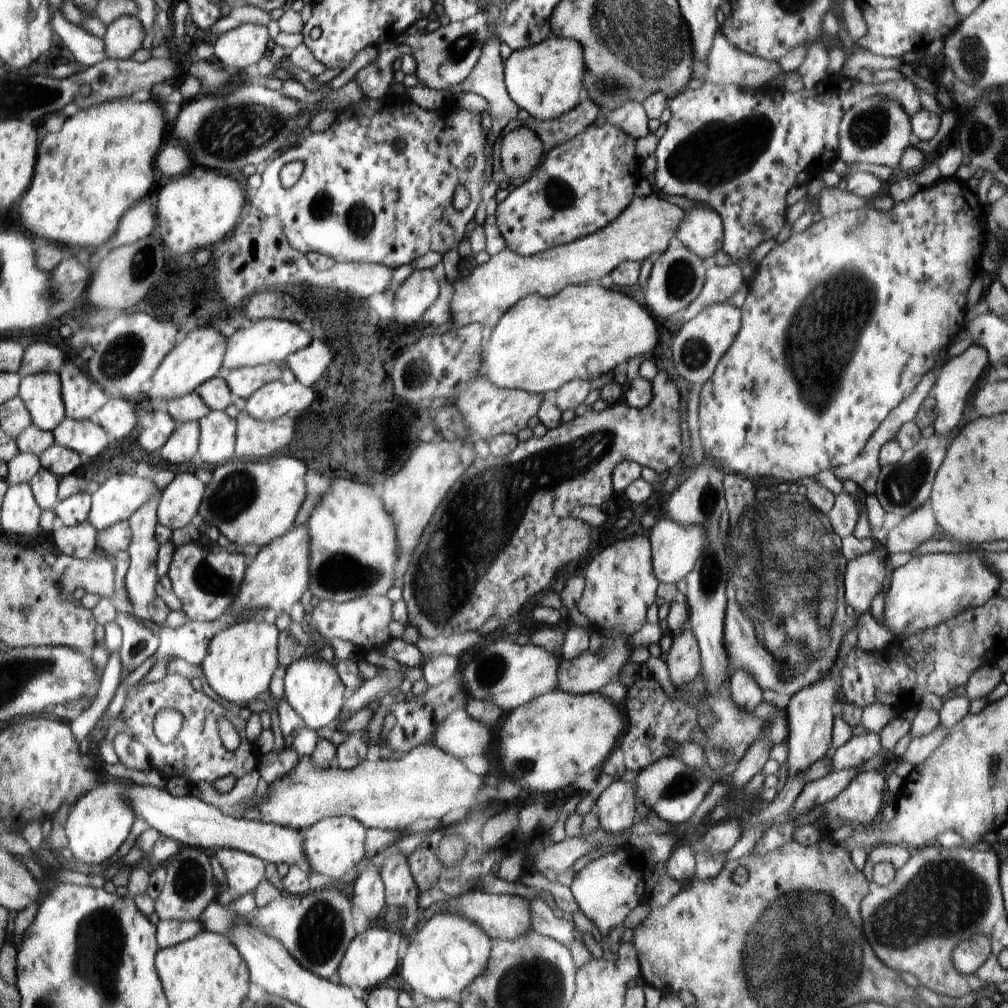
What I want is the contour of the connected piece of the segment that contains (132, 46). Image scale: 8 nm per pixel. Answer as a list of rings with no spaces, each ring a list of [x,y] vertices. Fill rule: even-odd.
[[[121,16],[109,26],[105,38],[110,58],[132,59],[144,46],[146,34],[143,20],[139,16]]]

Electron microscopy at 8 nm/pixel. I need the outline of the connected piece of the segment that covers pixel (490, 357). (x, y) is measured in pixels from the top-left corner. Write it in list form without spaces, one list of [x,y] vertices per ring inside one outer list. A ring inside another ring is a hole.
[[[598,283],[572,285],[571,287],[563,288],[558,295],[553,297],[543,297],[540,295],[528,295],[520,302],[516,303],[506,315],[503,316],[500,323],[493,328],[490,339],[486,346],[481,347],[481,366],[485,366],[487,374],[483,375],[485,379],[489,380],[489,384],[497,387],[506,387],[507,389],[520,389],[529,393],[536,393],[539,395],[548,394],[550,391],[557,392],[563,384],[570,383],[572,379],[582,379],[592,381],[598,377],[598,374],[606,374],[612,372],[618,364],[630,360],[630,358],[643,357],[650,354],[656,343],[658,342],[658,328],[656,323],[652,322],[652,318],[648,316],[648,312],[640,306],[636,300],[620,294],[618,291],[612,289],[605,289]]]

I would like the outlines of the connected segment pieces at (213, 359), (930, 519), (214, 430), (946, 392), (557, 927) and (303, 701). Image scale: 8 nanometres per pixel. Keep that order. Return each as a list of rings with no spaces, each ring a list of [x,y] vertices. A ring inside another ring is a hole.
[[[198,330],[192,332],[182,344],[178,344],[162,366],[156,370],[143,397],[155,405],[156,410],[168,411],[169,403],[192,393],[196,393],[203,384],[215,379],[224,366],[228,352],[228,338],[220,330]]]
[[[929,504],[917,508],[888,531],[885,548],[888,554],[911,552],[920,544],[938,536],[938,521]]]
[[[212,411],[202,419],[201,458],[207,464],[229,463],[236,459],[235,436],[237,424],[235,419],[224,411]]]
[[[972,344],[962,354],[952,357],[948,363],[943,364],[942,368],[939,368],[935,386],[931,390],[934,393],[937,404],[937,419],[933,424],[934,434],[946,437],[956,428],[956,424],[962,418],[966,400],[969,400],[968,394],[970,394],[970,390],[974,389],[974,384],[978,382],[978,378],[982,378],[982,372],[984,372],[984,368],[988,364],[988,357],[983,345]]]
[[[543,896],[529,902],[531,904],[532,928],[545,937],[552,937],[563,945],[570,947],[578,941],[584,944],[584,933],[578,929],[575,921],[558,918],[546,905]]]
[[[300,657],[295,660],[285,672],[283,687],[285,699],[304,720],[308,729],[318,730],[324,726],[332,726],[341,716],[344,702],[344,685],[338,676],[335,662],[327,662],[311,657]]]

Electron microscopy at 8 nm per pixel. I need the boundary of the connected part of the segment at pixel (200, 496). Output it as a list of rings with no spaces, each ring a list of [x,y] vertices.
[[[194,472],[180,473],[162,492],[159,521],[172,530],[190,526],[199,515],[207,490],[207,484]]]

